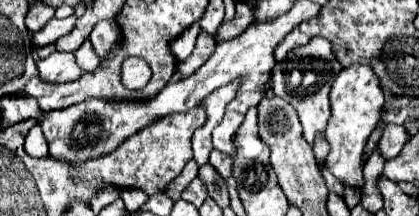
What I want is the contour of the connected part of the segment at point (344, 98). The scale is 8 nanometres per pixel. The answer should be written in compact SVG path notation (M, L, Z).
M351 66L351 68L343 68L339 72L339 76L335 78L335 82L331 86L329 96L331 96L331 120L329 120L325 138L331 146L331 150L327 156L327 170L343 184L363 190L363 186L365 186L363 154L365 154L367 138L375 130L375 126L383 114L383 106L385 106L383 88L379 86L379 80L371 72L371 68Z

